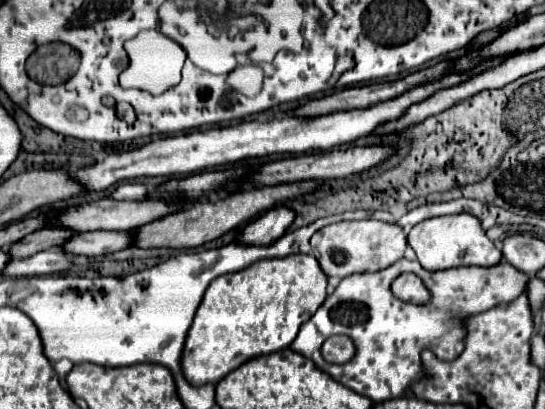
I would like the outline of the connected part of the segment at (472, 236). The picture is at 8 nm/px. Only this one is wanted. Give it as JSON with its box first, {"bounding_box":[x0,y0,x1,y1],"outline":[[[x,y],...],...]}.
{"bounding_box":[407,213,503,271],"outline":[[[467,213],[425,219],[423,223],[413,227],[413,231],[407,235],[407,243],[413,247],[421,267],[427,271],[451,269],[451,267],[461,267],[461,265],[493,267],[493,265],[499,265],[503,259],[501,251],[485,235],[481,221],[473,215],[467,215]]]}

